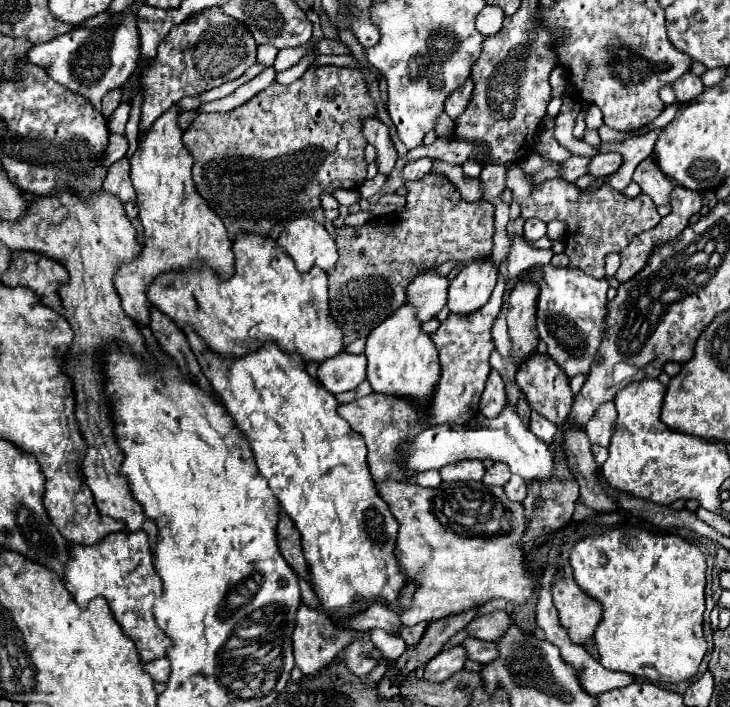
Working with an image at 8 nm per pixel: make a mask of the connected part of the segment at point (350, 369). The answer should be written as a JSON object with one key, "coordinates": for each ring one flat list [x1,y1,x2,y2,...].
{"coordinates":[[340,353,318,367,318,379,330,393,342,393,358,387,366,379,366,355]]}

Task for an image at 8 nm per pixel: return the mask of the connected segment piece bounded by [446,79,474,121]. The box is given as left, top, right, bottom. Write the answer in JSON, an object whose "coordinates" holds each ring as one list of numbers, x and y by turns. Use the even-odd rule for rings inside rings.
{"coordinates":[[466,79,466,83,446,99,446,113,452,121,458,119,462,115,462,111,468,107,468,103,472,99,472,91,474,91,474,83,472,83,472,79]]}

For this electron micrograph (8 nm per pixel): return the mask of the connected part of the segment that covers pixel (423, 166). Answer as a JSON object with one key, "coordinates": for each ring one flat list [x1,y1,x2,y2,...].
{"coordinates":[[424,157,424,159,414,159,414,161,406,161,404,169,402,169,402,175,406,181,412,181,412,179,422,179,426,173,430,173,434,161]]}

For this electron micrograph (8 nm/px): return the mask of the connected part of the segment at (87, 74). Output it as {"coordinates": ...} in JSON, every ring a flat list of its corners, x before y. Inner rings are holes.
{"coordinates":[[114,15,110,23,86,31,86,27,74,27,70,33,60,35,48,43,32,45,28,51,28,61,44,67,48,75,64,85,66,89,80,93,100,109,100,99,106,91,114,87,124,87,126,79,132,75,138,59,140,35,134,15]]}

